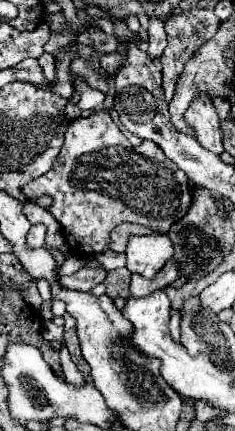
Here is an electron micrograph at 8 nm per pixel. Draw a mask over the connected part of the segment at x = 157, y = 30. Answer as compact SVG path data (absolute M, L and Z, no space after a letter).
M151 17L149 21L151 21L151 25L147 29L147 33L149 33L147 55L153 59L153 63L157 63L163 49L165 49L165 45L167 45L167 35L165 35L165 29L163 29L163 21L159 21L155 17Z

